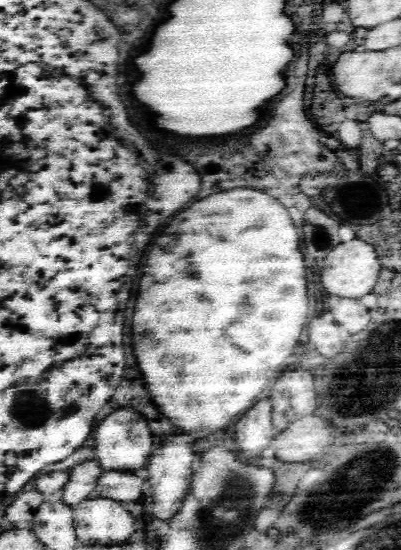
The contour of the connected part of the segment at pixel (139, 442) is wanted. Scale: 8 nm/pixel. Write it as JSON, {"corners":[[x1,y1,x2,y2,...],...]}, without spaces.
{"corners":[[121,408,109,414,95,430,95,456,103,468,109,470,139,470,145,468,153,448,153,432,147,420,133,408]]}

